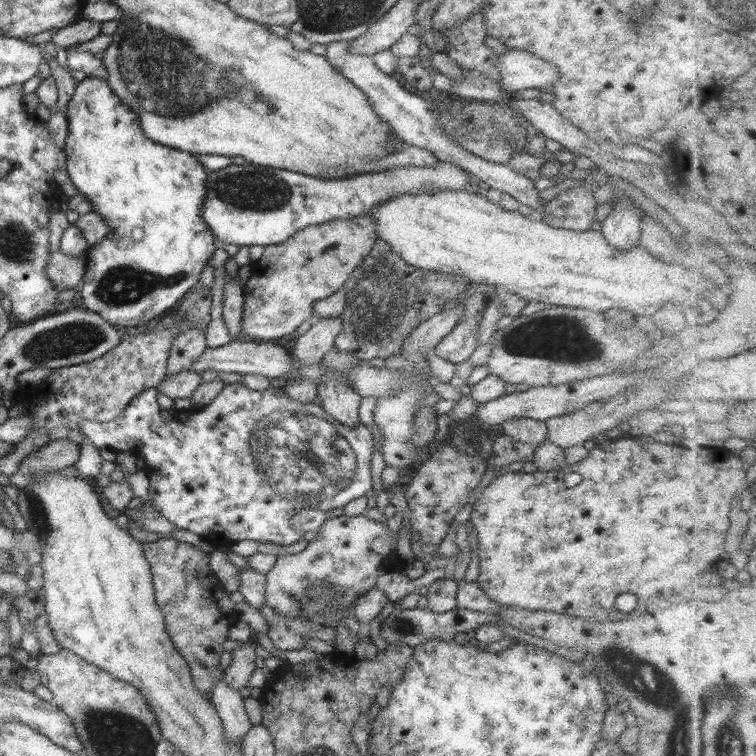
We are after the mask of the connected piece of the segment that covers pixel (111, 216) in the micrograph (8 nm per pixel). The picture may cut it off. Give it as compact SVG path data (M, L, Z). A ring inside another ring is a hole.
M101 73L85 77L77 83L65 115L68 131L63 149L67 177L78 194L91 201L92 210L89 211L95 211L110 229L105 239L85 250L86 268L79 292L81 302L85 309L99 315L110 325L145 326L148 320L157 314L163 315L195 286L218 246L201 217L205 178L209 173L193 153L145 138L137 115L113 95ZM135 228L141 230L139 240L131 236Z

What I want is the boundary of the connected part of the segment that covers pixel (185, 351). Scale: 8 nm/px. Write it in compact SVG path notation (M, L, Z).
M187 329L183 335L172 340L167 360L166 375L185 372L190 363L205 351L204 334L197 329Z

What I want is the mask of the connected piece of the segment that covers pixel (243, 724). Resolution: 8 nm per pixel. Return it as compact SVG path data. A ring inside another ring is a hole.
M222 675L219 680L215 680L209 696L221 722L224 740L227 743L241 743L252 725L246 716L243 700L239 693L231 690L229 684L225 684Z

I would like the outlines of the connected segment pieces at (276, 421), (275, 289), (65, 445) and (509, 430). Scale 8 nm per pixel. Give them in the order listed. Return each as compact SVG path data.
M240 382L224 385L217 396L204 406L191 405L187 410L174 410L172 415L161 417L159 406L155 401L157 391L154 388L148 388L129 401L129 404L112 421L100 423L92 420L79 421L81 433L93 443L93 446L99 450L107 448L115 453L130 452L137 457L142 457L147 461L146 471L150 473L149 480L149 499L154 510L159 511L163 518L173 524L179 530L187 530L197 534L201 539L210 543L215 548L224 548L239 540L254 540L258 542L270 542L277 546L289 546L298 540L302 540L301 531L291 527L291 516L297 511L304 509L316 509L321 512L329 512L336 508L343 508L351 500L364 496L367 490L371 489L371 471L369 471L369 459L373 452L373 436L371 429L359 423L355 427L345 427L341 423L331 420L325 416L325 411L314 403L299 403L293 401L285 395L283 383L277 382L275 385L263 390L254 391L245 388Z
M362 215L350 219L331 220L324 224L313 224L295 232L280 244L265 247L261 258L251 264L251 274L246 285L242 285L243 334L251 336L256 341L270 341L291 334L305 320L313 320L314 303L328 298L343 288L354 267L372 250L377 239L374 221L367 215Z
M59 439L47 442L37 451L28 453L21 460L17 472L27 475L37 471L49 471L49 469L59 471L77 462L79 454L80 447L69 440Z
M507 418L500 425L500 432L507 434L515 442L523 442L532 448L545 441L546 424L531 418Z

